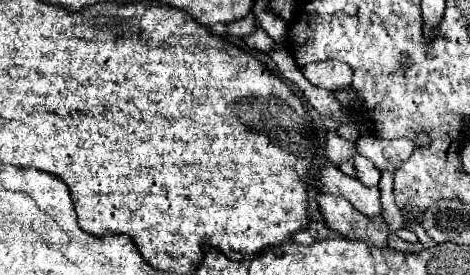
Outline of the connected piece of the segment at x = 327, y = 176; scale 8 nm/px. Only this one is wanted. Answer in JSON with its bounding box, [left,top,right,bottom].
[314,163,382,217]

